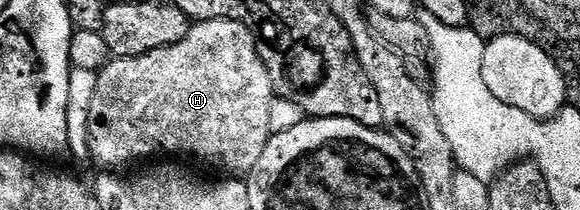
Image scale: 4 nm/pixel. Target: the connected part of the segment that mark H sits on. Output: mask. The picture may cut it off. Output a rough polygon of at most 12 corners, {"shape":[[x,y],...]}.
{"shape":[[200,20],[97,73],[102,170],[195,156],[245,177],[275,80],[250,28]]}

